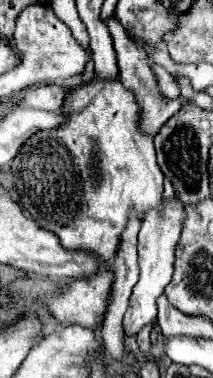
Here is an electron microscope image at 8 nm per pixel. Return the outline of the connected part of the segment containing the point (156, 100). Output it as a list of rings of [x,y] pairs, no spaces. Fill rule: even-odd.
[[[114,18],[108,20],[108,30],[112,34],[114,48],[118,54],[118,70],[122,76],[122,84],[126,84],[128,88],[134,88],[134,94],[138,94],[138,104],[142,104],[142,124],[146,124],[146,128],[150,128],[150,132],[154,132],[154,136],[156,136],[158,126],[162,126],[170,116],[174,116],[182,108],[184,100],[182,98],[168,100],[162,96],[158,82],[156,82],[156,76],[152,74],[146,58],[142,56],[142,52],[138,52],[136,44],[130,44],[130,40],[126,40],[126,34],[122,32],[122,28],[118,28],[118,22]]]

